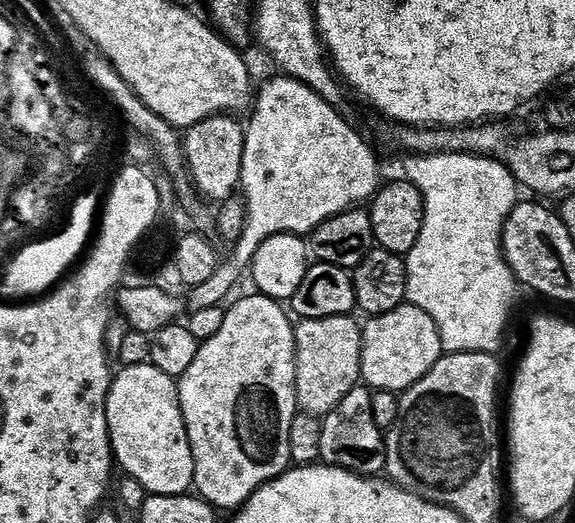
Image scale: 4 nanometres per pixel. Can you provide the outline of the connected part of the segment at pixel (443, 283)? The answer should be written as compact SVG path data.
M433 152L431 156L412 154L404 164L403 179L408 180L424 199L424 221L414 250L406 257L408 266L407 303L426 310L440 331L445 353L499 353L504 340L508 315L516 304L518 281L504 261L500 247L502 230L509 214L517 206L518 185L507 163L490 156L472 156L469 152Z

